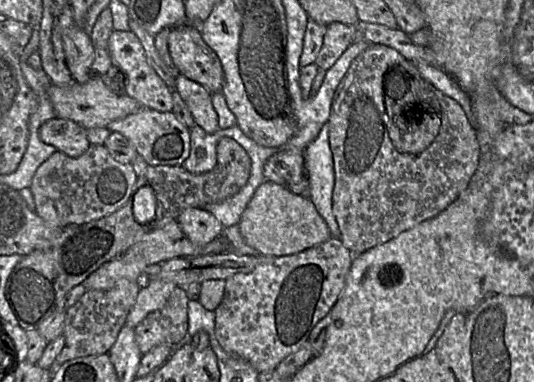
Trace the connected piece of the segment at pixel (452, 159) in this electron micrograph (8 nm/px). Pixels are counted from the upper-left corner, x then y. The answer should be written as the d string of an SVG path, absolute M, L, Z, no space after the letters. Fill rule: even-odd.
M370 44L369 47L360 53L351 63L348 68L346 74L338 85L335 94L332 99L330 116L327 121L328 126L328 140L329 146L332 153L333 159L333 170L334 170L334 189L332 194L332 211L333 215L336 219L338 228L339 228L339 239L343 243L343 245L354 255L359 255L364 251L375 247L376 245L383 244L395 237L397 237L402 232L411 229L417 224L433 218L445 210L453 201L455 201L458 196L464 191L478 168L481 148L478 141L478 134L476 127L470 121L468 116L466 115L462 106L455 101L453 98L444 95L440 91L438 91L433 85L429 82L425 81L420 75L416 66L402 56L397 50L382 45L382 44ZM387 98L393 99L393 101L397 101L400 109L403 112L403 116L409 119L409 113L407 110L414 111L414 113L418 113L418 110L426 111L429 113L435 113L440 117L441 124L438 135L434 139L434 141L421 153L419 154L407 154L398 152L391 139L389 134L389 129L392 123L392 119L387 112Z

